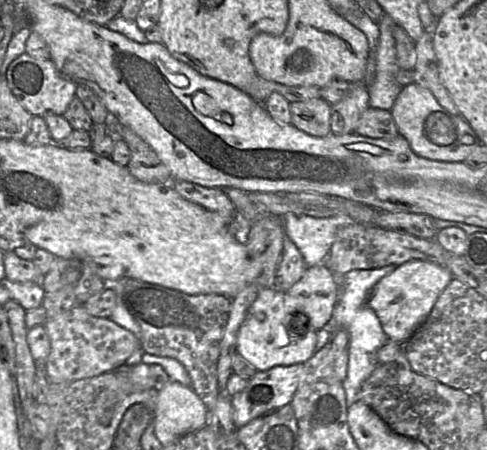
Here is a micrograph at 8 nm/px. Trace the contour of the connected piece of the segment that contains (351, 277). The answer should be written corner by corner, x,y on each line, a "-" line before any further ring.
387,265
381,268
352,270
341,276
339,297
330,322
325,328
317,331
315,352
331,341
336,330
343,328
349,334
347,374
342,382
347,406
351,406
358,401
362,384
378,366
377,350
389,339
383,331
377,315
367,304
368,297
374,286
397,267

